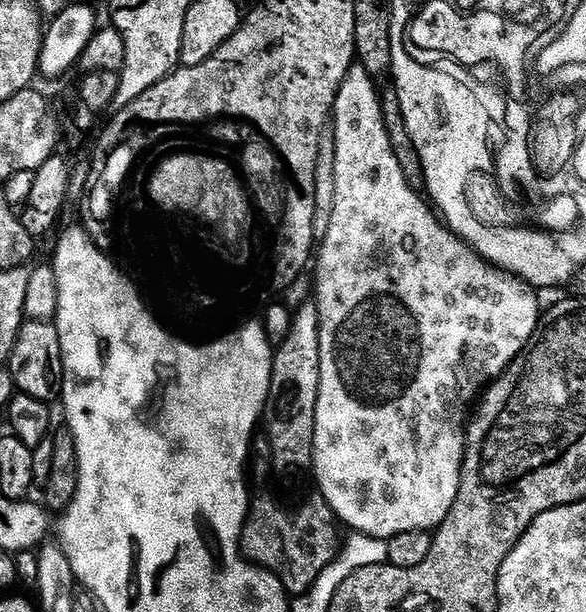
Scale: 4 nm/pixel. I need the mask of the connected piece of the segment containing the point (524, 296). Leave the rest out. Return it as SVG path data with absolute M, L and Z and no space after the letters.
M352 66L337 93L333 112L333 131L335 127L335 196L331 199L331 216L327 219L327 232L322 232L317 247L315 269L315 296L313 302L319 311L319 348L321 349L321 381L315 410L315 432L313 433L313 472L319 482L318 494L333 509L336 520L344 528L372 535L378 539L391 539L397 533L410 531L434 532L449 517L457 502L457 489L461 485L463 454L467 448L467 429L469 416L477 400L515 358L527 350L534 340L535 332L541 326L539 299L534 290L523 279L505 270L496 269L453 234L440 216L429 206L426 198L419 199L420 192L412 187L389 141L387 119L375 92L376 80L363 66Z

